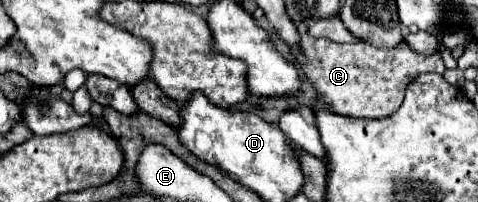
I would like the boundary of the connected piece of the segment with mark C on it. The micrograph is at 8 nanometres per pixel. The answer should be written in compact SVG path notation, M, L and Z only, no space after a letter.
M297 27L301 33L301 49L297 61L305 69L311 85L325 97L331 111L349 117L381 119L395 113L403 101L405 87L421 73L443 73L445 65L441 53L423 55L413 51L405 41L395 49L375 49L367 43L339 45L329 39L307 37L307 27Z

